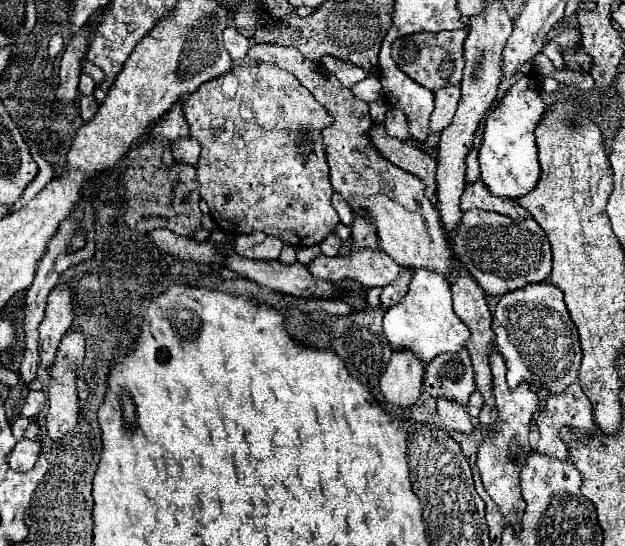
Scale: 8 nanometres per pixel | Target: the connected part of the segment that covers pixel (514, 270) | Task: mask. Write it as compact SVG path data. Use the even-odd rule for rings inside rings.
M470 209L462 215L462 225L456 229L452 243L458 259L488 295L502 297L524 285L540 283L552 271L548 237L534 219L510 219L492 211Z

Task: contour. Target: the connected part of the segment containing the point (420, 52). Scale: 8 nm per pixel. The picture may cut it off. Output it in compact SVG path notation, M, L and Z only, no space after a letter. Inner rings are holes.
M468 27L456 31L438 31L438 33L414 33L402 39L396 39L392 45L392 59L398 67L414 79L418 85L430 89L432 93L446 87L446 85L460 85L462 81L462 47L464 39L468 37Z

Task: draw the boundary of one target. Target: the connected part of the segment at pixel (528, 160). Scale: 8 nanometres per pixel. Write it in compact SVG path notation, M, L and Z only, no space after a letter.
M524 75L506 93L502 103L486 119L484 143L480 147L480 171L484 185L498 197L518 199L526 195L540 177L538 149L534 141L534 129L542 121L544 103L538 93L538 81L534 75Z

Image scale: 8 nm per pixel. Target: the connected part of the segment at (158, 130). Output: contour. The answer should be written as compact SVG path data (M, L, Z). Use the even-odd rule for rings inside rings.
M176 103L152 129L152 141L176 141L182 137L190 137L190 133L182 113L182 103Z

